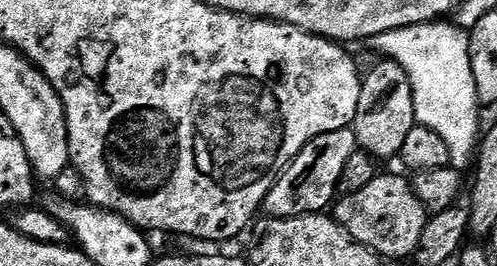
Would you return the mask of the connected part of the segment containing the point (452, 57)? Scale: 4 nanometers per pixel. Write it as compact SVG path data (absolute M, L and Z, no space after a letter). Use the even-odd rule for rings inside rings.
M440 20L421 26L406 26L393 32L385 32L373 40L375 50L387 60L394 60L405 68L409 84L413 88L415 121L425 128L433 128L449 147L451 167L467 172L476 165L481 141L477 84L474 82L473 64L470 60L468 31L460 26Z

